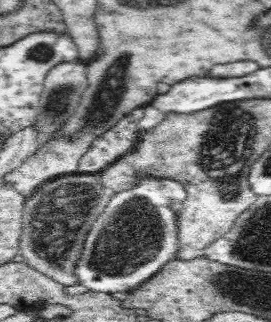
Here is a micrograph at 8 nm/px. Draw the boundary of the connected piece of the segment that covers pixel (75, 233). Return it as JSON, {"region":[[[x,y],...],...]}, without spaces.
{"region":[[[99,173],[71,174],[41,184],[24,203],[19,260],[64,286],[77,285],[74,265],[84,237],[113,196],[114,191],[101,185]]]}

